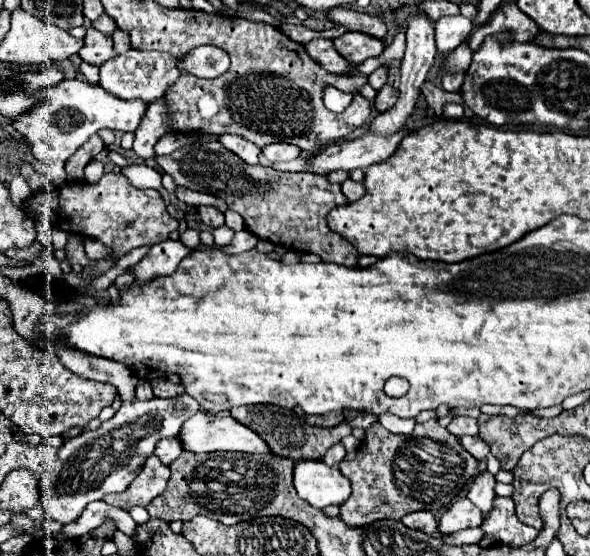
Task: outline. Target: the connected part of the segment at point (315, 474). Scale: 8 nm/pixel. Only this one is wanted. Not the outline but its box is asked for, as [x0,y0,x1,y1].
[294,461,352,509]

